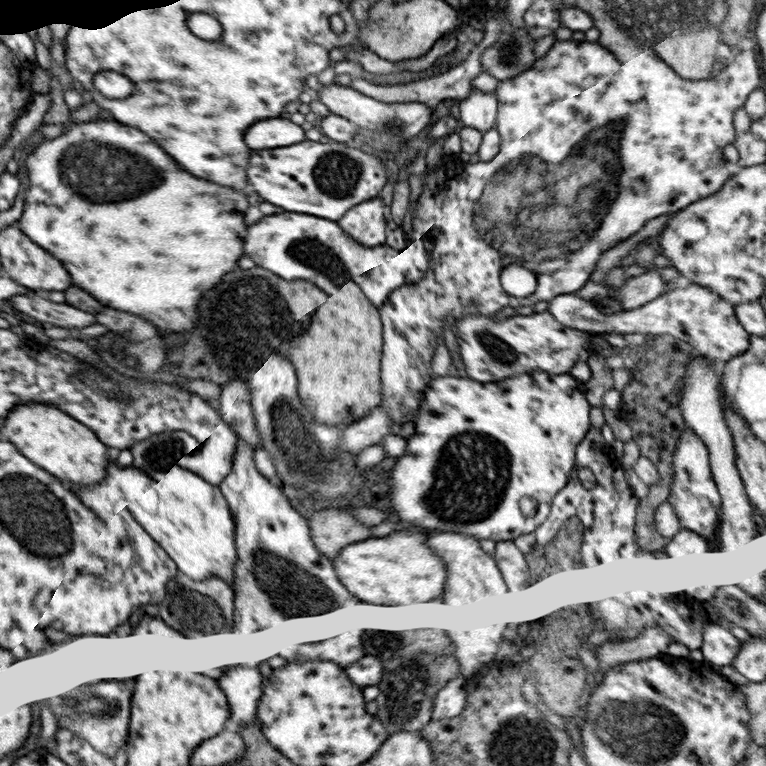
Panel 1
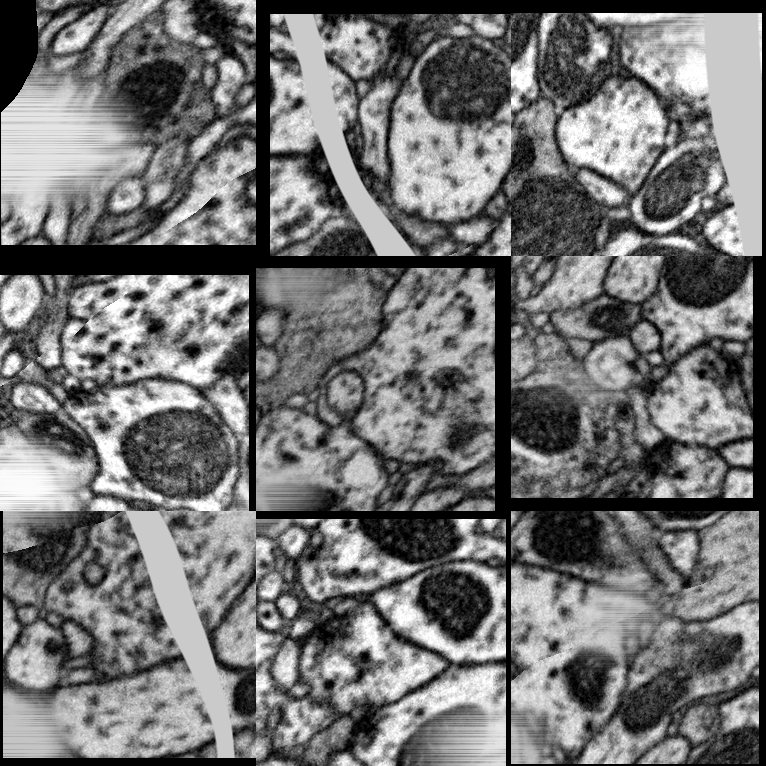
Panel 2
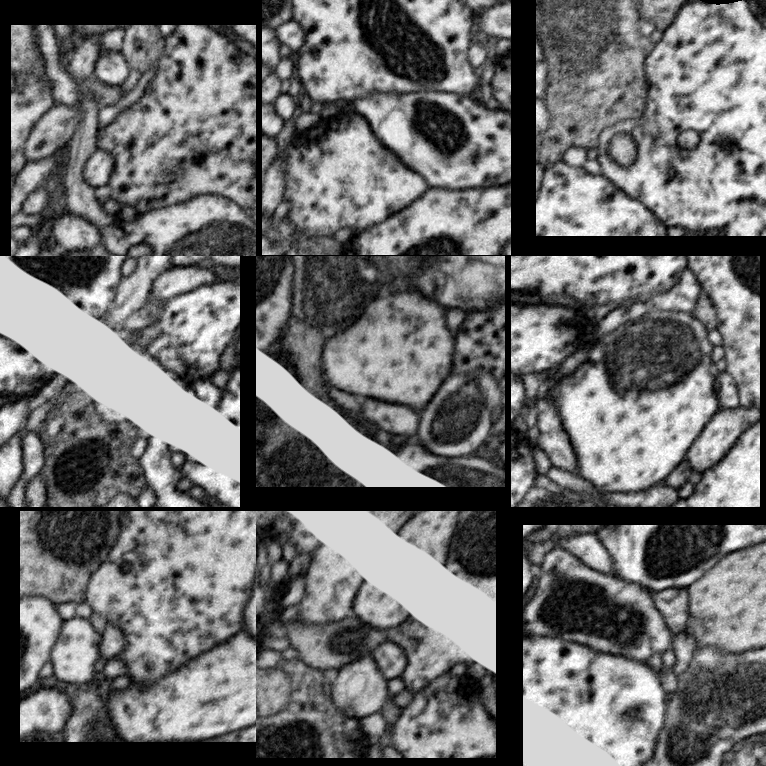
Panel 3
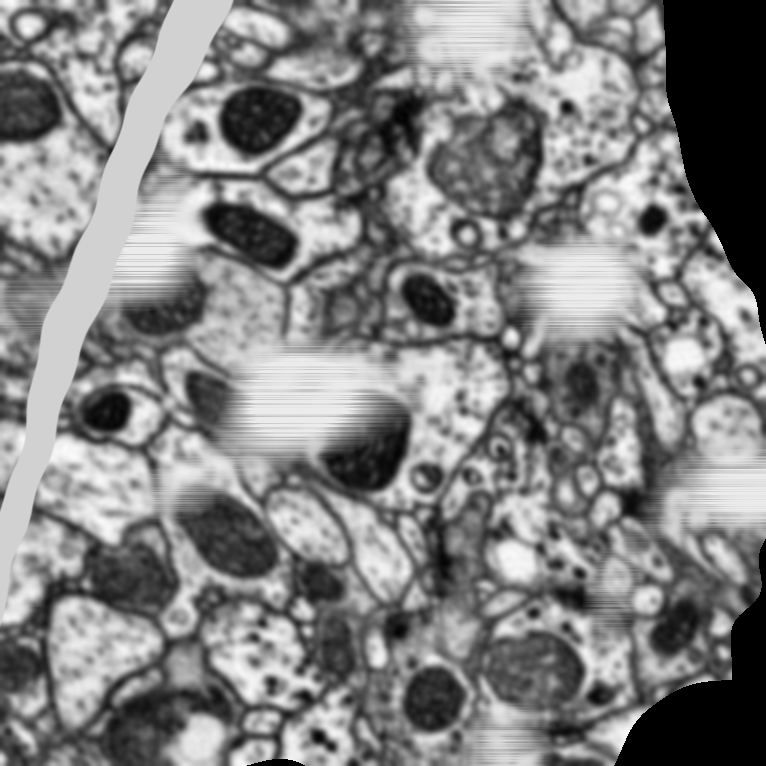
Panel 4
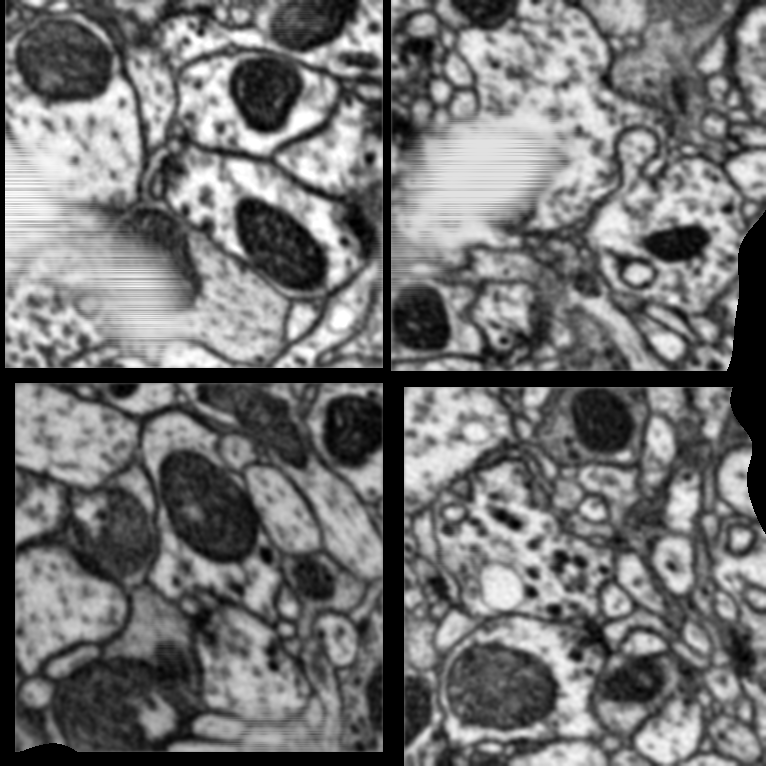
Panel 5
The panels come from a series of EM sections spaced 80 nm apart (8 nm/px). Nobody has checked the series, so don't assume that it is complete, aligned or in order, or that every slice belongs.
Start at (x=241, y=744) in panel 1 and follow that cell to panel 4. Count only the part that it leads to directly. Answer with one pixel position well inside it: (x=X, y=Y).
(x=142, y=685)

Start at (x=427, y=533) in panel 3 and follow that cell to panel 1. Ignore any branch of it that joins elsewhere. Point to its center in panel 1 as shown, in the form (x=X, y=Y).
(x=383, y=566)

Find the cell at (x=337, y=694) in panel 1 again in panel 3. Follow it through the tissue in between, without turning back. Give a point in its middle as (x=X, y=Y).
(x=438, y=732)

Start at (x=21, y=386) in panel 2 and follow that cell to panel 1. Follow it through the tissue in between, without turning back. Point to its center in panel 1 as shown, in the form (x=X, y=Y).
(x=754, y=661)

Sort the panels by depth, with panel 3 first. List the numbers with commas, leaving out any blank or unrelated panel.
3, 2, 5, 4, 1

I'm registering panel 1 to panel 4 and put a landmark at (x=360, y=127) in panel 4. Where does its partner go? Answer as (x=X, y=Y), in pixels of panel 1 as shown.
(x=413, y=189)

